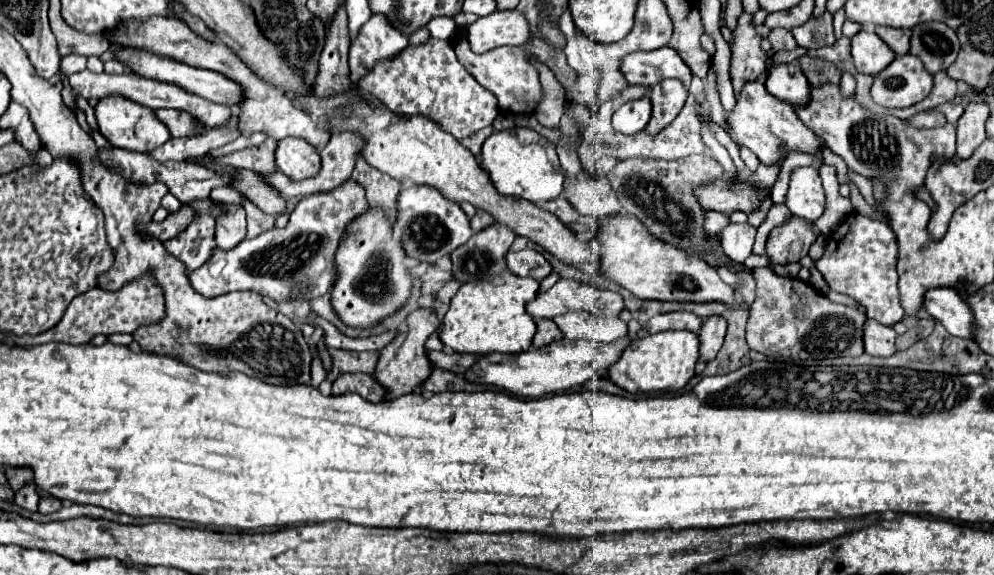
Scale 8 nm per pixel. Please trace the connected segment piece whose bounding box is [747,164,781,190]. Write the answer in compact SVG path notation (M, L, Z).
M761 164L761 166L747 178L747 182L753 182L753 184L759 186L759 188L769 188L769 190L771 190L773 180L775 180L779 168L781 168L781 164L775 164L775 166L763 166L763 164Z

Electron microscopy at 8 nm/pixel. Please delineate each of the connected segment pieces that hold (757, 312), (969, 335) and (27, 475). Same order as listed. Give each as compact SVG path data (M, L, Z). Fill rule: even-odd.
M769 266L753 270L753 276L757 282L757 296L751 304L747 322L747 344L751 350L765 356L801 360L863 354L863 324L867 320L863 312L827 300L807 282L777 276ZM831 318L835 318L835 326L831 326Z
M935 288L925 294L923 306L931 318L939 320L951 336L975 340L975 318L969 304L959 292L949 288Z
M5 468L5 474L7 474L7 480L9 480L9 486L11 486L15 492L21 490L25 484L31 484L31 482L33 482L31 470L23 470L23 468Z

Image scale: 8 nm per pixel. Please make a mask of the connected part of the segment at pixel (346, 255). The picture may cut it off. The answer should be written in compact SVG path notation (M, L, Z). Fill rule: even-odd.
M369 208L347 226L335 252L337 278L329 292L331 306L345 326L369 330L407 304L413 274L405 266L405 258L403 244L393 236L393 220L383 208Z

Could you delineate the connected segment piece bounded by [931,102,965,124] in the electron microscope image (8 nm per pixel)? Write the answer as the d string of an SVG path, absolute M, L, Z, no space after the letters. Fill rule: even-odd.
M946 102L931 110L937 110L938 112L942 112L948 122L950 122L951 124L956 124L958 119L963 114L965 107L960 104L957 105L952 102Z

